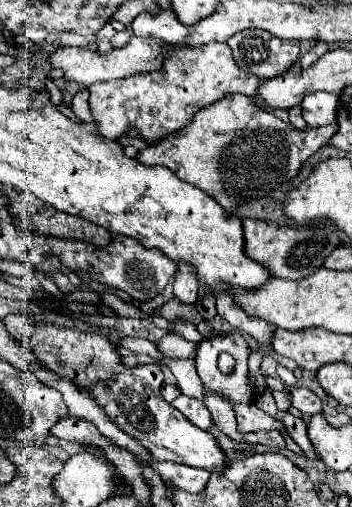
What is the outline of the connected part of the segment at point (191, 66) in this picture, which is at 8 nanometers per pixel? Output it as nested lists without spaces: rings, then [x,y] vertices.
[[[210,42],[208,46],[198,46],[196,50],[176,50],[168,56],[168,62],[164,62],[164,70],[158,70],[156,74],[134,74],[132,78],[124,80],[106,80],[98,82],[96,86],[90,86],[90,110],[94,116],[94,122],[100,124],[100,134],[116,140],[128,132],[128,126],[134,126],[140,136],[148,142],[160,142],[166,134],[172,134],[186,126],[194,114],[226,96],[232,94],[246,94],[256,96],[256,84],[260,84],[260,78],[254,74],[248,74],[246,70],[240,70],[232,58],[232,50],[227,43]]]

